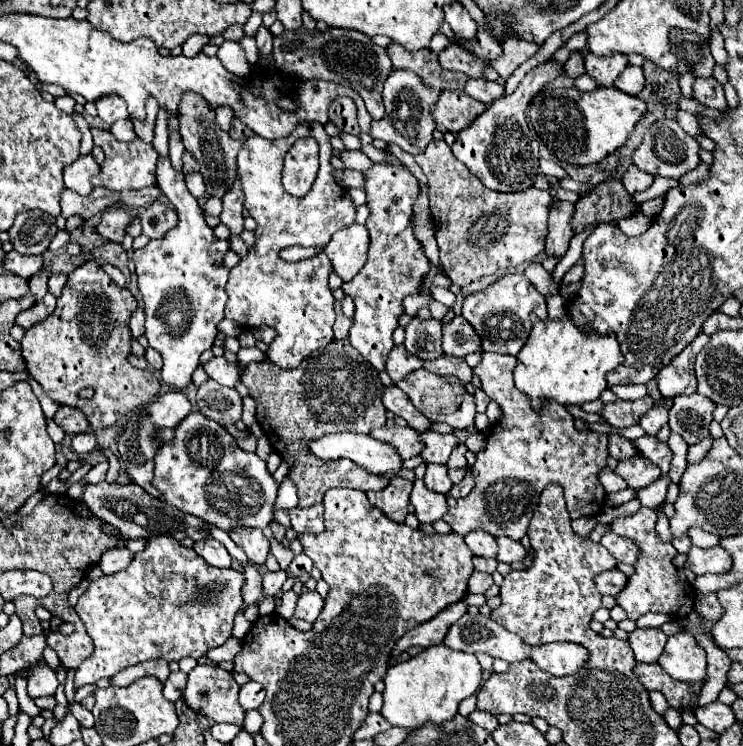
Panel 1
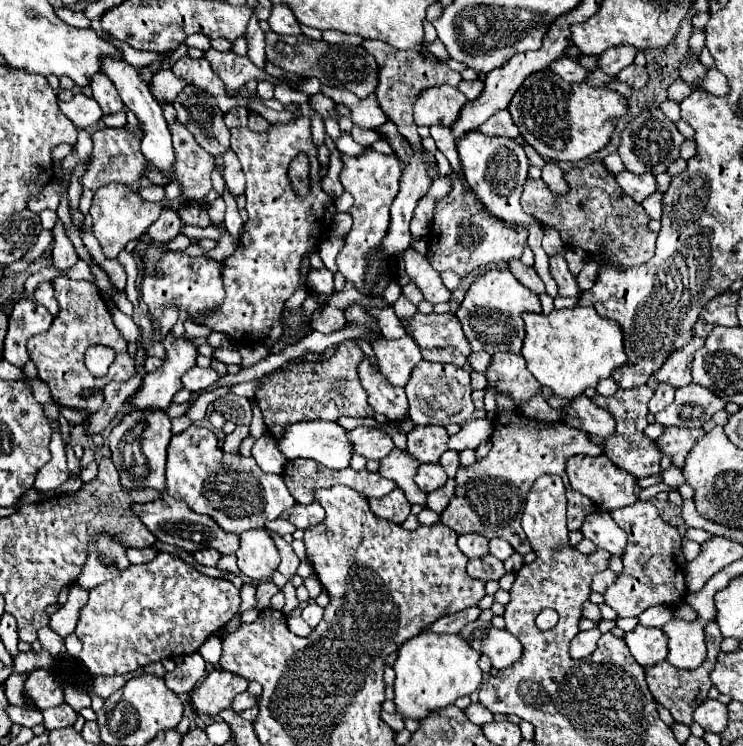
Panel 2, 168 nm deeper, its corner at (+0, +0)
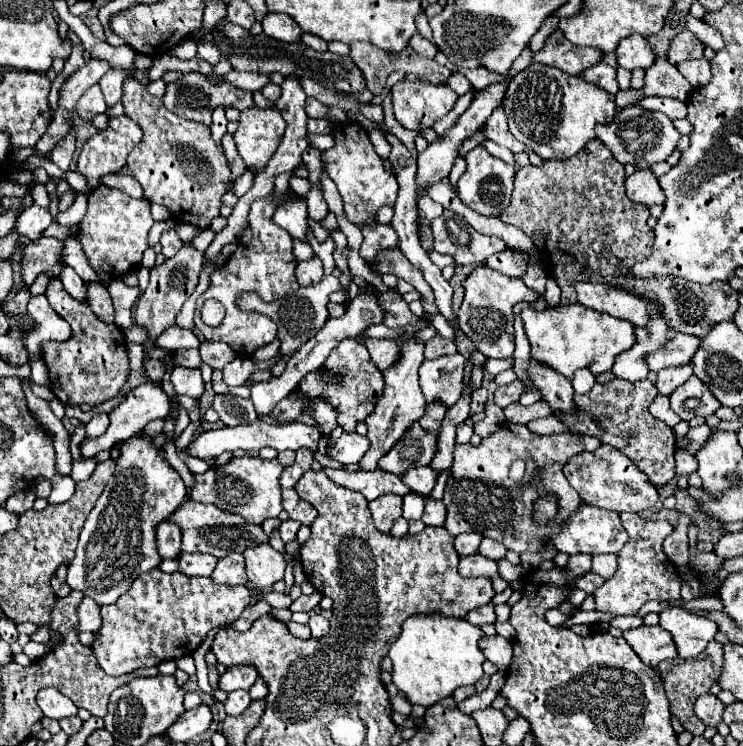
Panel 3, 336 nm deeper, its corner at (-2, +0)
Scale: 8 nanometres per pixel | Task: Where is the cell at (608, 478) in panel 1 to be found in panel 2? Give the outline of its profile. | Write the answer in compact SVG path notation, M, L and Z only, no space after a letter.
M604 453L598 455L598 457L574 455L566 463L566 475L570 479L570 485L578 493L582 493L588 499L592 499L604 511L614 511L618 507L628 507L628 505L636 503L638 501L638 493L642 491L640 485L638 485L638 479L634 475L622 471L620 467L616 467Z

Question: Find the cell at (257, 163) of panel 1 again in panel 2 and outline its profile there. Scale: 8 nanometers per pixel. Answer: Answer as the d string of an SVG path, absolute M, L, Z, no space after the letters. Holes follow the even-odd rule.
M306 117L292 119L288 123L272 123L268 131L252 131L248 127L230 129L230 147L242 163L246 175L246 211L248 221L240 235L238 251L234 251L222 263L224 279L224 303L212 311L212 319L204 327L228 335L238 345L262 343L272 323L280 319L280 309L286 299L296 291L300 283L300 263L304 253L318 251L320 239L314 233L322 233L322 225L330 225L336 213L334 199L320 189L320 163L318 149L310 139L310 121ZM298 155L308 155L310 161L310 191L308 195L296 195L288 179L290 161Z

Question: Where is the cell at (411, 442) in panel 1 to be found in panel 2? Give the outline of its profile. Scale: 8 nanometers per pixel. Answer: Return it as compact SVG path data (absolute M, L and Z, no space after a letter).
M366 425L348 431L348 439L352 441L356 455L362 455L366 459L376 459L376 461L386 457L394 447L392 439L384 431Z

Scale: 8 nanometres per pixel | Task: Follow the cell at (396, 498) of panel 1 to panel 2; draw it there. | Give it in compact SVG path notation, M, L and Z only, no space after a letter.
M394 489L390 495L384 495L380 499L368 499L370 509L376 517L392 521L392 523L404 523L404 519L410 515L410 503L404 497L404 491Z

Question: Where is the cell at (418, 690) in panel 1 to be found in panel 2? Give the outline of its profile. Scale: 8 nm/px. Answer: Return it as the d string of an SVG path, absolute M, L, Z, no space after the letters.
M422 631L420 635L408 639L398 649L398 659L394 663L394 703L398 713L412 719L424 719L432 711L452 705L458 697L470 695L482 683L482 669L478 667L480 653L474 651L462 635L444 635L434 631Z

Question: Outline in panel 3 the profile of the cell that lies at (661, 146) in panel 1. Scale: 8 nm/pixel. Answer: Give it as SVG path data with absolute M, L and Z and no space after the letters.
M632 105L632 107L624 107L622 111L618 111L618 115L614 117L612 123L598 127L596 137L612 151L612 155L620 163L624 163L624 165L632 163L634 167L642 169L644 165L652 167L654 163L666 161L672 155L672 151L676 149L680 133L676 131L672 121L664 113L648 111L638 105Z

